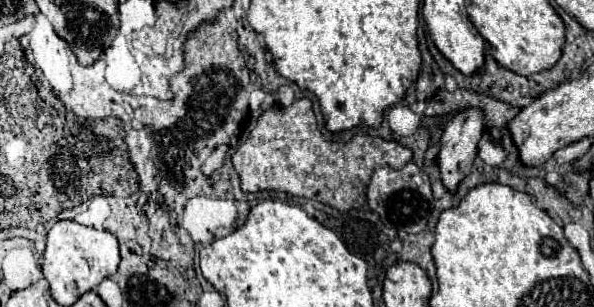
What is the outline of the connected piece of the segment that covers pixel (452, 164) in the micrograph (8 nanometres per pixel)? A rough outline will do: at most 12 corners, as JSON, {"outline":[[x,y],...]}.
{"outline":[[481,108],[447,122],[437,160],[455,192],[469,174],[485,122]]}

